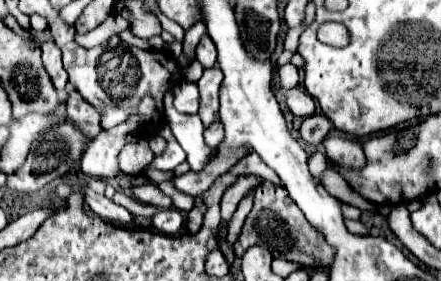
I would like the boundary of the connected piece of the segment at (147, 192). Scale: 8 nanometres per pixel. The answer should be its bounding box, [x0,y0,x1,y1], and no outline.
[132,185,172,209]

